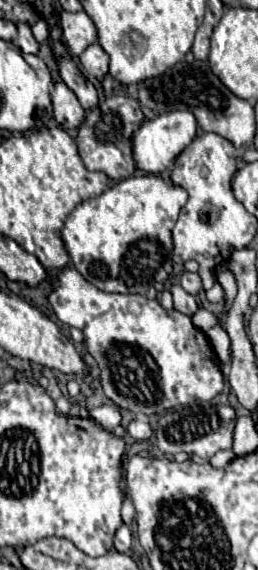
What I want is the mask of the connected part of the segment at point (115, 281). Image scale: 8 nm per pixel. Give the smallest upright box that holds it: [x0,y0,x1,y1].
[64,175,186,293]

